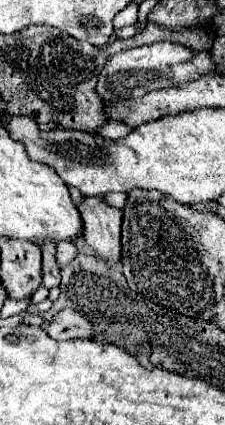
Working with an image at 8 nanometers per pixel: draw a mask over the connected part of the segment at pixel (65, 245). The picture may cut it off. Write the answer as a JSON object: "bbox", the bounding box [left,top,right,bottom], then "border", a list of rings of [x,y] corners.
{"bbox":[56,240,78,268],"border":[[[60,240],[56,246],[58,246],[56,260],[58,260],[60,268],[64,268],[64,264],[68,264],[78,254],[78,248],[76,248],[76,244],[72,244],[72,240]]]}

